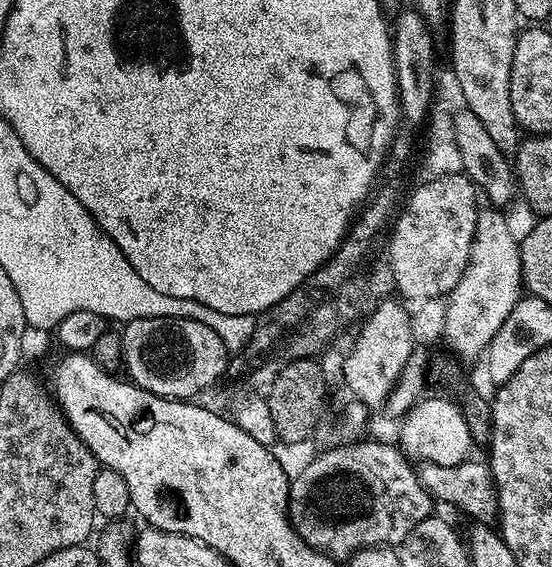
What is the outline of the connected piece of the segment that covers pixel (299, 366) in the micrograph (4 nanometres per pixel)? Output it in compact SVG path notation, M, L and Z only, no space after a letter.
M319 359L289 360L272 380L266 391L270 406L270 418L274 418L276 439L282 445L300 444L316 432L320 419L324 416L324 403L328 400L328 380Z

